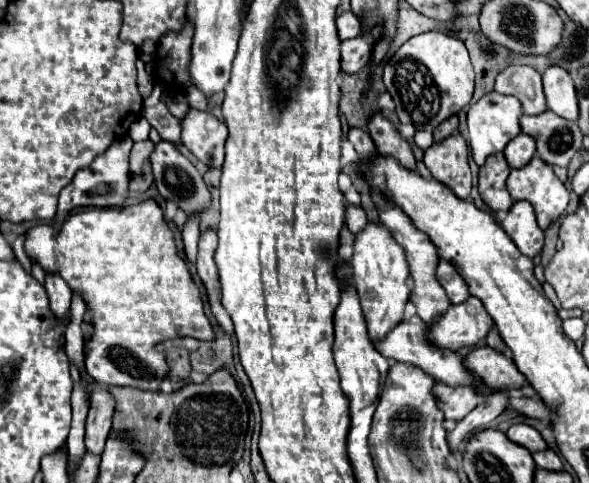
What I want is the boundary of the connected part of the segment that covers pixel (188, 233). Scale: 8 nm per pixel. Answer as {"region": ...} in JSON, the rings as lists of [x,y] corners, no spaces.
{"region":[[[190,215],[188,221],[184,223],[182,229],[182,237],[184,237],[184,249],[186,249],[186,257],[190,261],[196,259],[196,243],[200,237],[200,215]]]}

